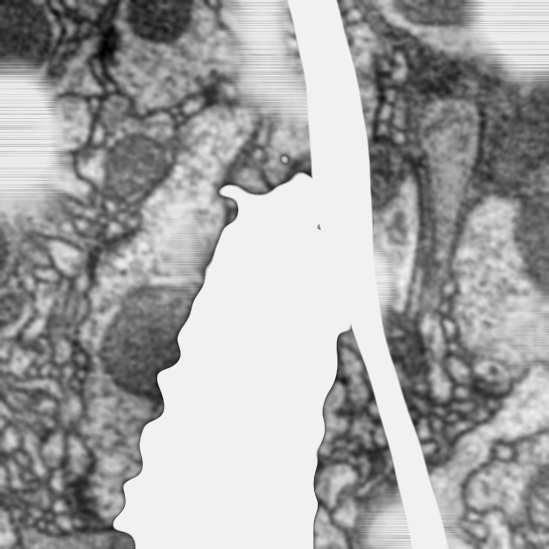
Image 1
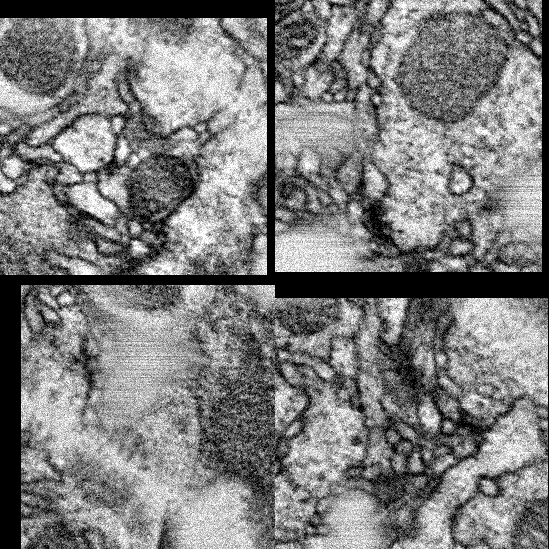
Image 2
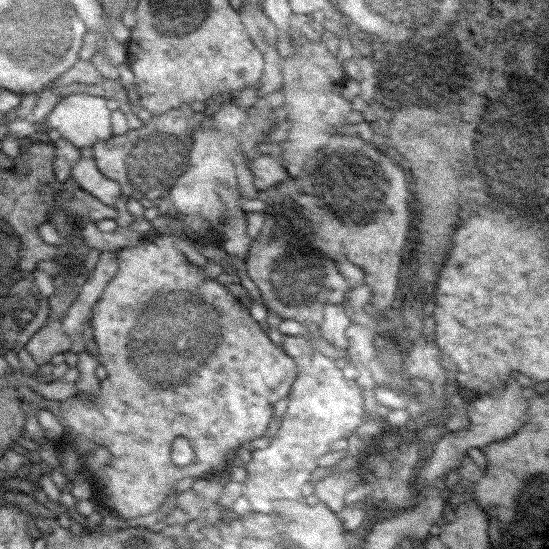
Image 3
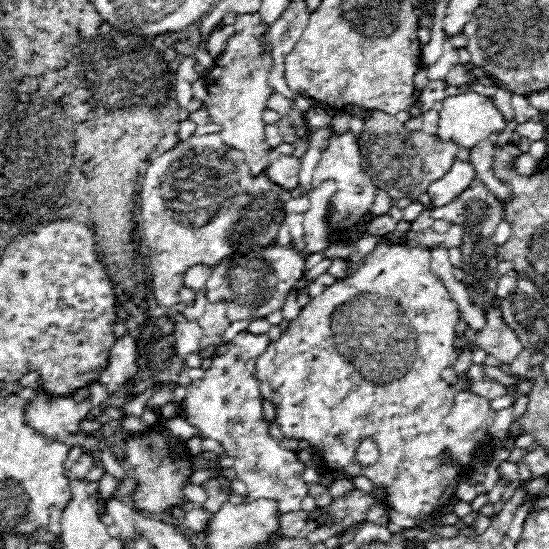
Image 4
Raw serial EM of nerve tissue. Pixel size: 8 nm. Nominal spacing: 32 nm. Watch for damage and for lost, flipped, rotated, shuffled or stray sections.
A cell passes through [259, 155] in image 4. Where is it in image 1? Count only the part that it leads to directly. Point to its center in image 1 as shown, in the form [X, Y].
[297, 131]

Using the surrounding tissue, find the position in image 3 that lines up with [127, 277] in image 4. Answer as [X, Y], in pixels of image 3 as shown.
[421, 277]

